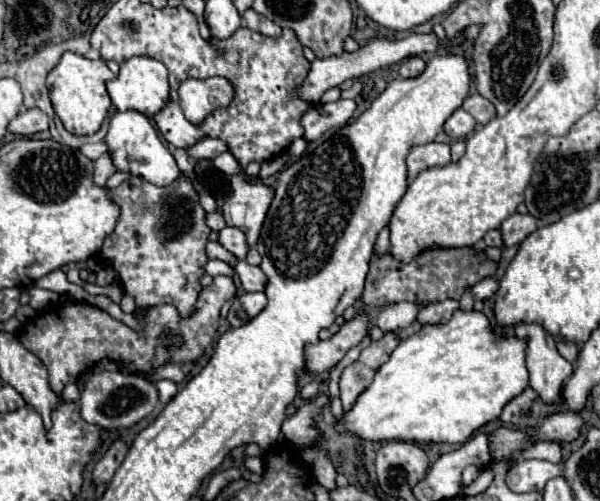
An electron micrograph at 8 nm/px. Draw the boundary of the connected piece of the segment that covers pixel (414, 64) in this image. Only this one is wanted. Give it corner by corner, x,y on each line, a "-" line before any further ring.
409,57
409,59
405,59
405,61
401,63
399,73
401,73
401,77
417,77
417,73
421,73
421,69
425,69
423,59
419,59
419,57

